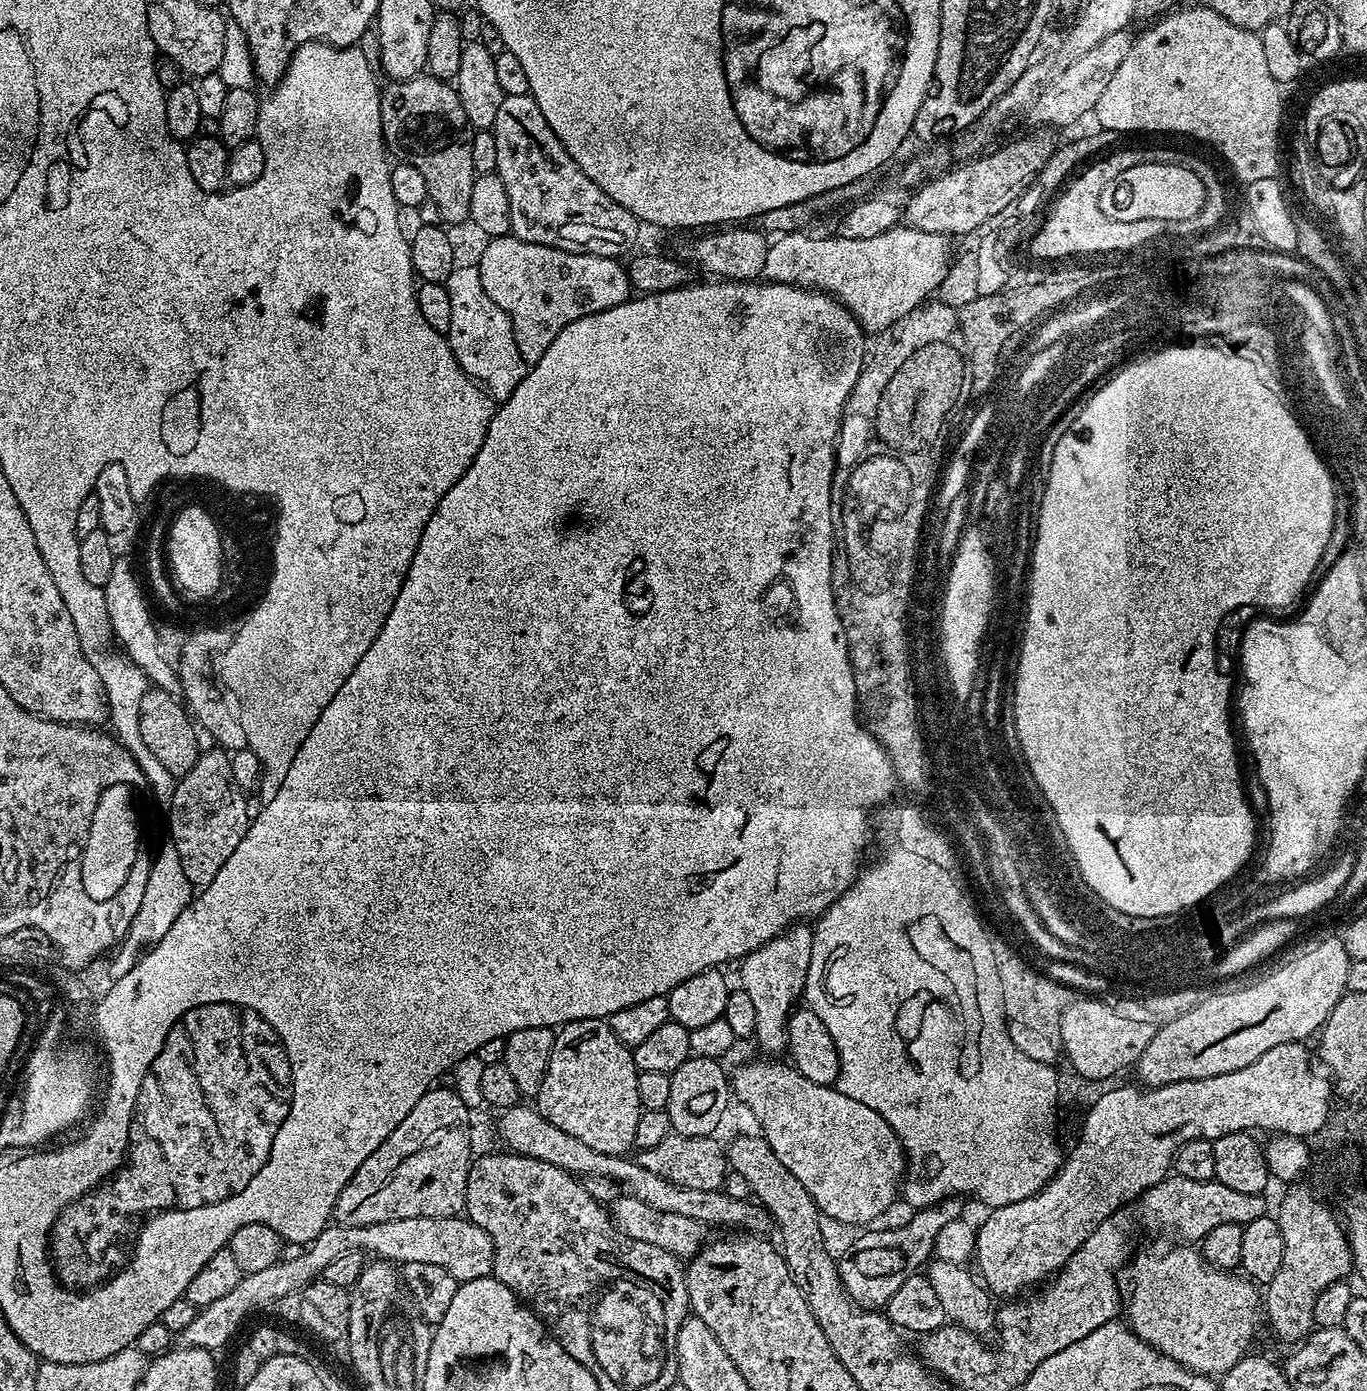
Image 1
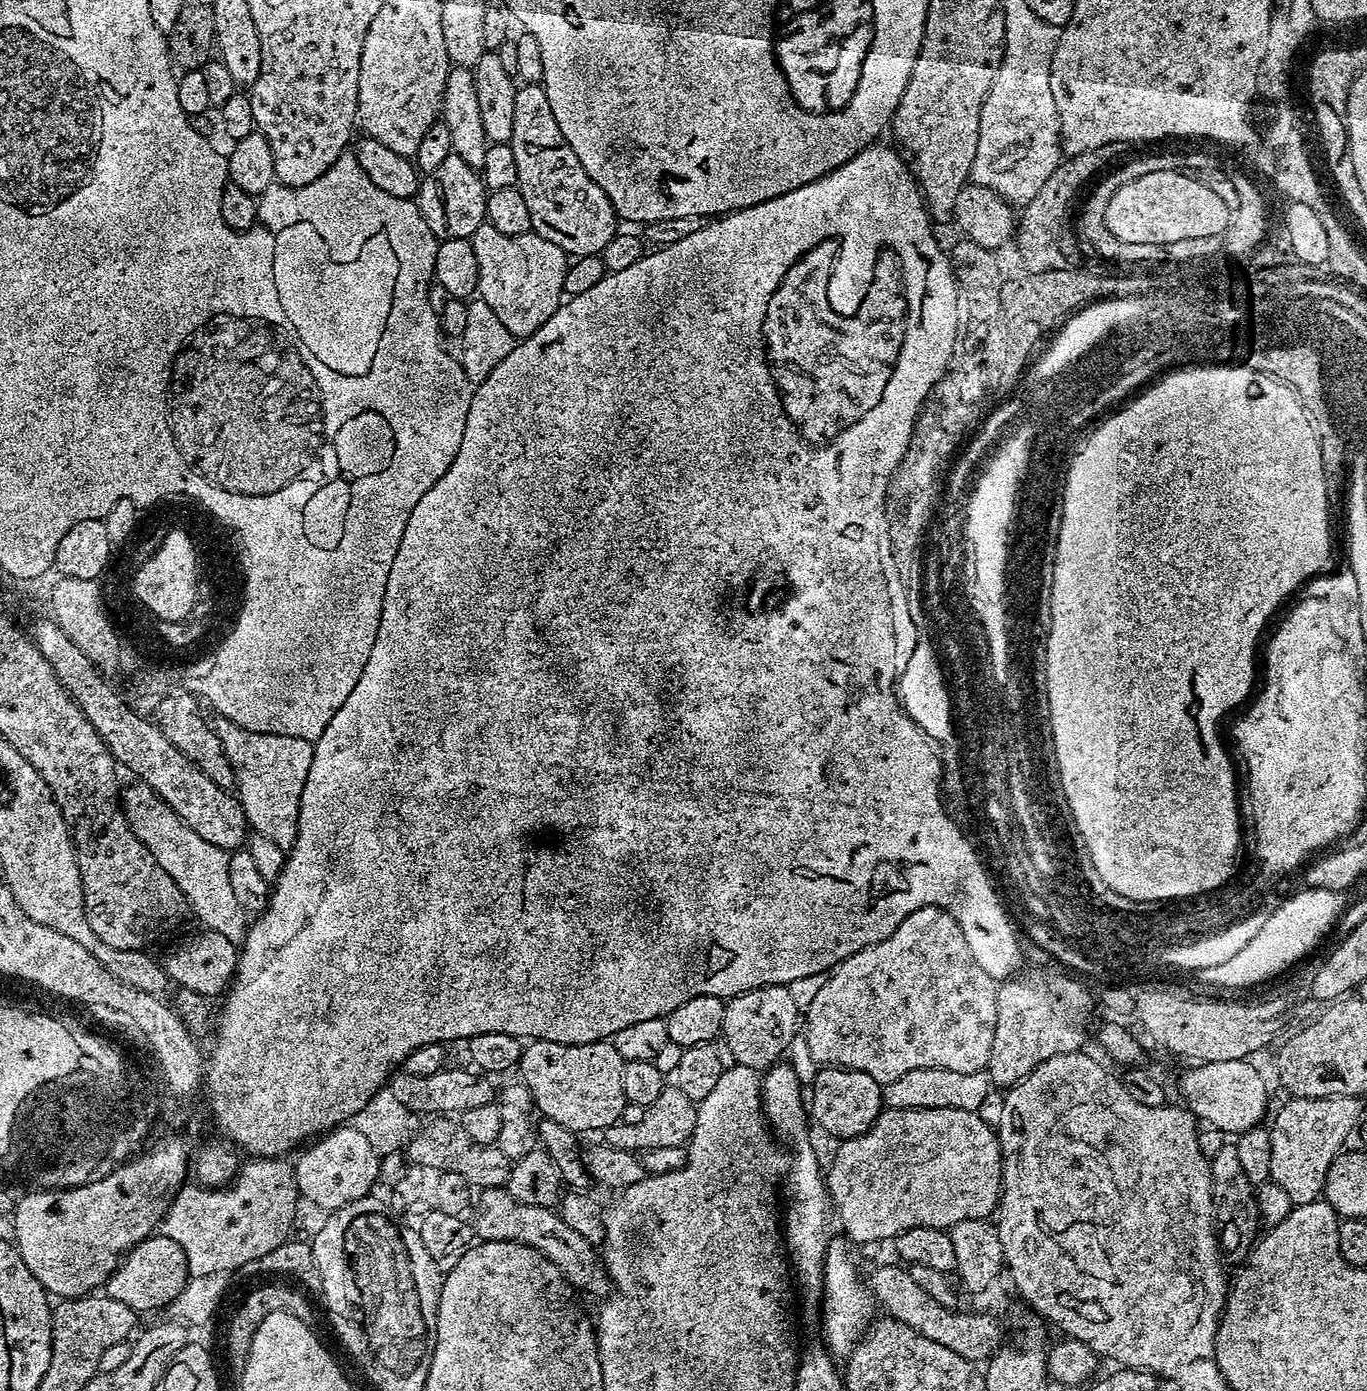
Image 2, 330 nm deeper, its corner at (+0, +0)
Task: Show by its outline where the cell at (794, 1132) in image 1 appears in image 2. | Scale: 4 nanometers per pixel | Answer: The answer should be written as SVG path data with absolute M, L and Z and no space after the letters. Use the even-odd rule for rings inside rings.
M885 1107L880 1113L880 1117L872 1123L872 1128L869 1132L864 1132L860 1136L855 1136L849 1140L839 1141L840 1149L836 1152L836 1157L832 1160L832 1165L827 1165L826 1168L826 1183L828 1185L828 1194L832 1197L832 1206L834 1209L835 1219L840 1219L840 1224L844 1227L844 1232L856 1244L876 1244L879 1240L895 1241L896 1237L902 1235L906 1230L914 1230L915 1228L943 1228L950 1230L958 1222L966 1222L967 1220L986 1220L989 1219L999 1209L1000 1206L1000 1190L1004 1186L1004 1154L1000 1149L1000 1138L995 1127L992 1128L986 1121L980 1117L979 1111L971 1112L970 1110L962 1110L961 1108L889 1108Z

